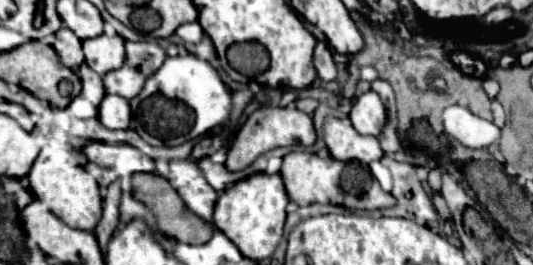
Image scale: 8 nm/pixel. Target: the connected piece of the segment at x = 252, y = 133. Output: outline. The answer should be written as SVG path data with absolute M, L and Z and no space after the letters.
M259 107L257 111L253 111L247 121L241 125L231 149L227 151L227 161L225 167L229 171L241 171L245 167L249 167L261 153L275 149L275 147L287 147L293 143L301 143L301 145L313 145L315 143L315 129L313 129L313 121L307 113L295 109L295 107Z

